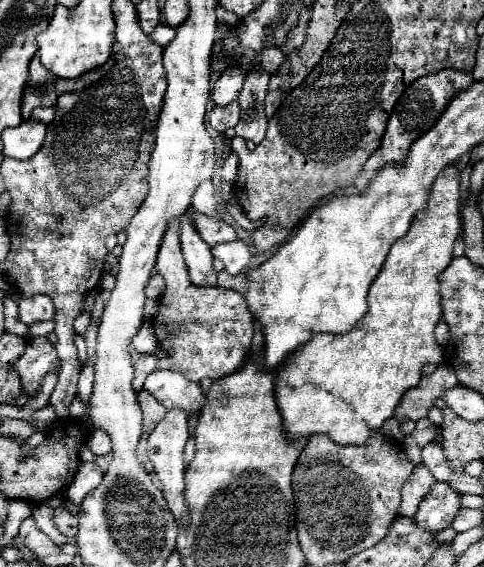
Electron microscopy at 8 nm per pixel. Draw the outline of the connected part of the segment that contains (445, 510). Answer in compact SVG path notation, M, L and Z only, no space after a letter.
M445 481L435 483L433 491L421 501L415 521L417 525L429 531L441 531L453 523L459 509L461 509L461 495Z

